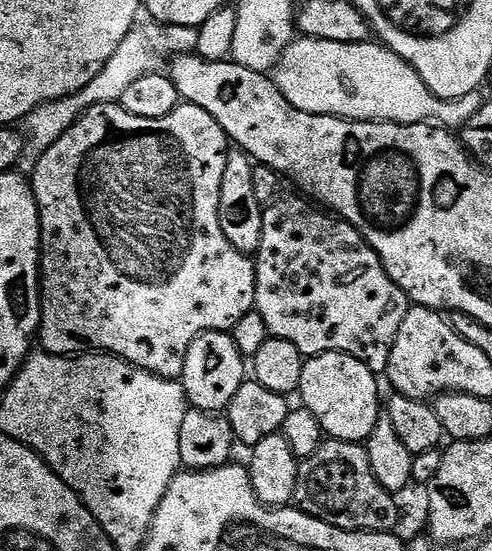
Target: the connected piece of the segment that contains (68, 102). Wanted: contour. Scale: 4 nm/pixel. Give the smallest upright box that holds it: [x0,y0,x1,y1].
[20,20,198,160]

